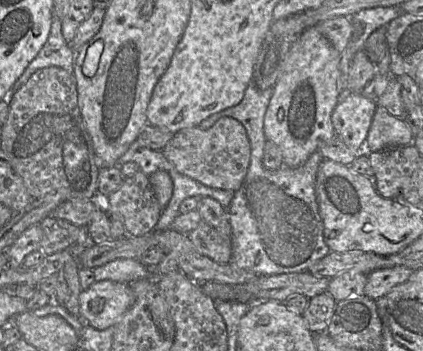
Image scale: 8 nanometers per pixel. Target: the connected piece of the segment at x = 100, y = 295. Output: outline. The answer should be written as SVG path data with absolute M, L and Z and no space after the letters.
M95 281L79 295L80 317L97 330L115 326L133 305L135 296L128 283Z

